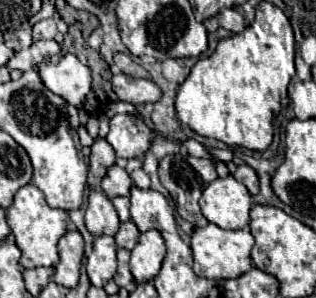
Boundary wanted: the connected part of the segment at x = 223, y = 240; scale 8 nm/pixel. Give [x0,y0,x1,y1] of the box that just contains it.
[190,223,254,279]

